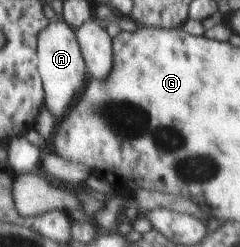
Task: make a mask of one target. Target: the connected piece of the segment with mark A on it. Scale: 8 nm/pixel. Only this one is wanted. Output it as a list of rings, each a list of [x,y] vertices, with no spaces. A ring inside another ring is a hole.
[[[55,17],[52,24],[46,27],[40,34],[38,42],[38,54],[41,58],[41,78],[45,78],[45,92],[47,92],[47,108],[51,110],[57,124],[63,122],[63,118],[69,114],[69,110],[75,106],[79,94],[85,90],[89,82],[89,70],[82,56],[76,30],[65,20]]]

